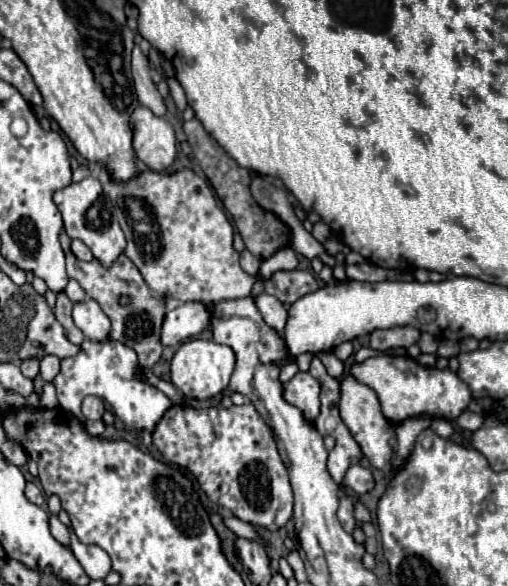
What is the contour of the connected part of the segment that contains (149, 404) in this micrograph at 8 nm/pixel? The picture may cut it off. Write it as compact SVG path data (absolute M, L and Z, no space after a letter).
M84 339L80 345L80 351L74 357L68 357L62 361L62 369L54 379L54 386L57 393L59 405L72 413L78 421L84 421L80 405L86 395L96 395L104 399L106 403L112 405L116 417L130 429L136 431L154 431L156 423L162 419L164 411L172 407L172 401L154 385L136 379L140 365L138 365L138 355L132 351L132 347L116 341L106 341L106 343L92 343Z

